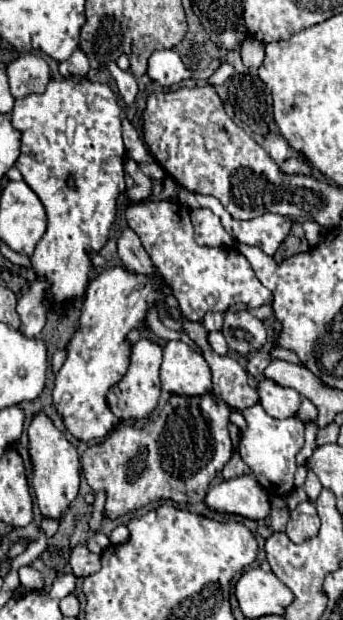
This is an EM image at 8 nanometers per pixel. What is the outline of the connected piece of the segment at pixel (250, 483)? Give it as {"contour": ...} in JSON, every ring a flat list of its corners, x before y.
{"contour":[[239,475,209,489,205,503,211,509,235,513,249,519,265,519,271,511,269,495,255,475]]}

